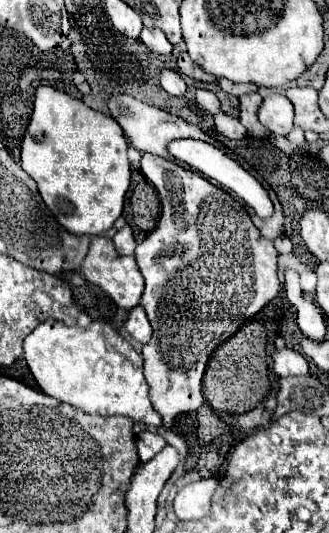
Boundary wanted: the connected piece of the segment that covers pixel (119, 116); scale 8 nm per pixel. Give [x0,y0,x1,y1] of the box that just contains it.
[107,95,223,159]

